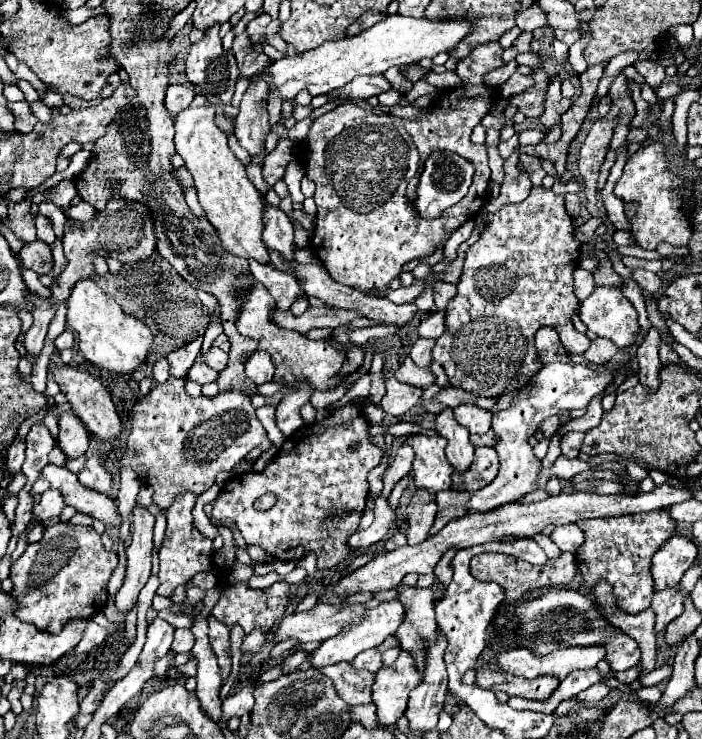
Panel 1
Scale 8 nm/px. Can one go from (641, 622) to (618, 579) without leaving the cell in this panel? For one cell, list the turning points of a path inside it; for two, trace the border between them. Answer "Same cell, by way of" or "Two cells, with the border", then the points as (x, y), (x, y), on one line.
Two cells, with the border (592, 593), (597, 583), (607, 582), (610, 588), (612, 588), (612, 598), (614, 598), (615, 605), (619, 611), (636, 615), (650, 607)

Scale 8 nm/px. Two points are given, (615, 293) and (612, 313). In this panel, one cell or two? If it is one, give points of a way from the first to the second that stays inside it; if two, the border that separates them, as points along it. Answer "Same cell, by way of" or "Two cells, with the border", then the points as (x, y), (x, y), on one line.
Same cell, by way of (613, 304)

